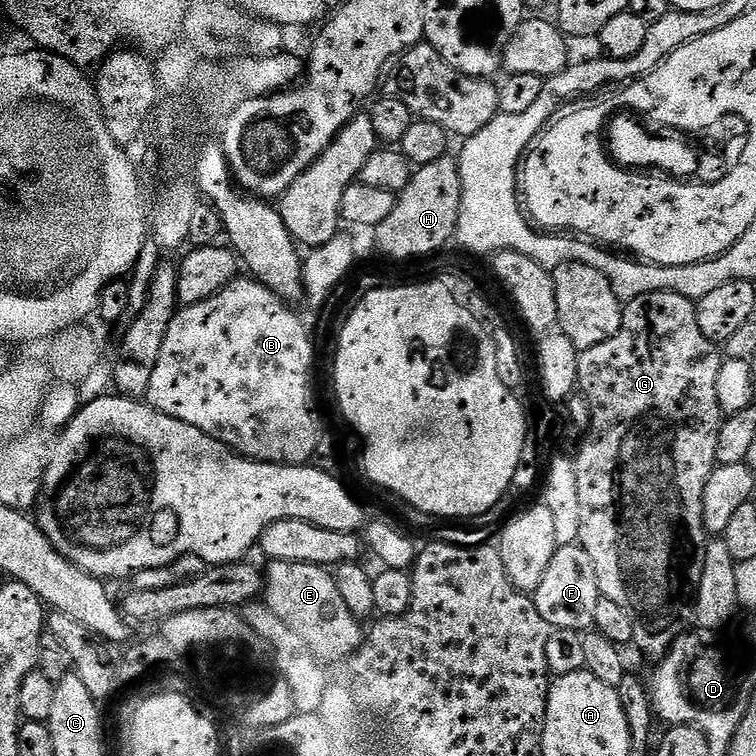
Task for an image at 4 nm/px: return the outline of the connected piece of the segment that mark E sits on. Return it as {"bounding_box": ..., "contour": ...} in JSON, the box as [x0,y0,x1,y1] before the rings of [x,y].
{"bounding_box":[263,560,362,666],"contour":[[[273,560],[267,565],[264,572],[263,603],[278,616],[295,634],[310,646],[310,650],[317,656],[322,665],[331,666],[347,661],[352,653],[360,646],[362,639],[361,621],[354,614],[350,614],[350,608],[346,602],[342,602],[342,594],[338,594],[335,575],[323,564],[307,564],[306,562],[286,562],[285,560]]]}

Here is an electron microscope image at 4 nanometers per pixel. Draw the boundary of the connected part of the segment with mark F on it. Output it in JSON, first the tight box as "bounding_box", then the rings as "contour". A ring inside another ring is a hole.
{"bounding_box":[534,543,600,633],"contour":[[[579,543],[557,547],[534,593],[538,614],[546,618],[549,629],[561,628],[578,633],[591,629],[594,625],[594,609],[600,598],[598,574],[594,574],[594,562],[590,562],[590,554],[586,554]]]}

